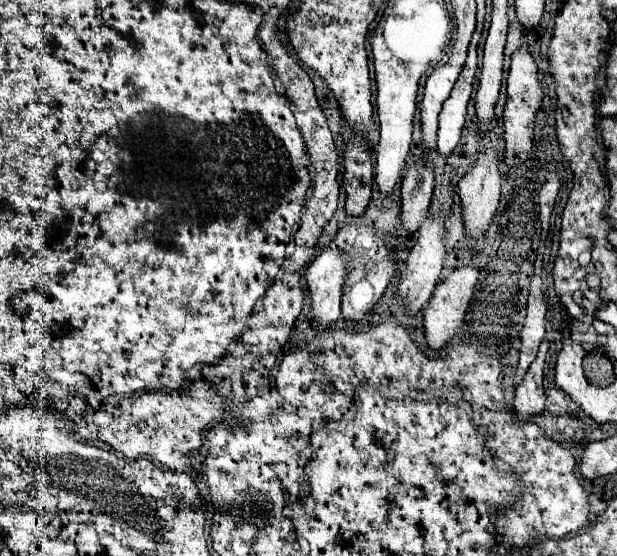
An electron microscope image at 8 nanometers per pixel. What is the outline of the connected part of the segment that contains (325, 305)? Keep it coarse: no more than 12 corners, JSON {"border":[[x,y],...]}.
{"border":[[327,246],[307,268],[313,314],[341,318],[349,256]]}

